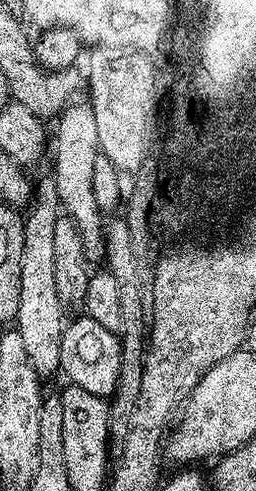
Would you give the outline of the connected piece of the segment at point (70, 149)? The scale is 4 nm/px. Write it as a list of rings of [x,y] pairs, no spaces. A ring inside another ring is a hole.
[[[76,99],[72,101],[59,114],[57,124],[59,126],[55,129],[55,170],[53,170],[53,176],[59,196],[59,204],[65,210],[66,216],[72,217],[75,221],[80,235],[83,236],[83,246],[88,258],[102,258],[105,253],[105,225],[102,220],[99,222],[101,210],[97,207],[97,199],[93,199],[93,167],[101,156],[101,150],[97,139],[97,119],[93,115],[90,100]]]

